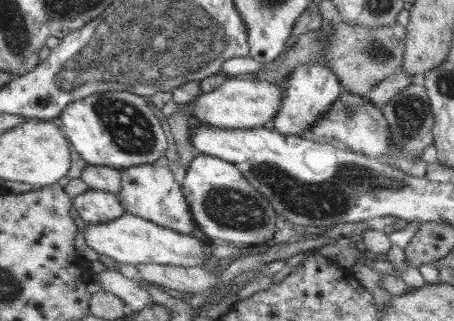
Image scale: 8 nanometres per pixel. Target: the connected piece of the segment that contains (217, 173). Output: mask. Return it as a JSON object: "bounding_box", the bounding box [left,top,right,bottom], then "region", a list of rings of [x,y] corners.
{"bounding_box":[180,153,279,246],"region":[[[197,153],[186,171],[180,184],[197,232],[204,234],[214,244],[239,246],[266,242],[274,237],[279,215],[235,165]]]}

